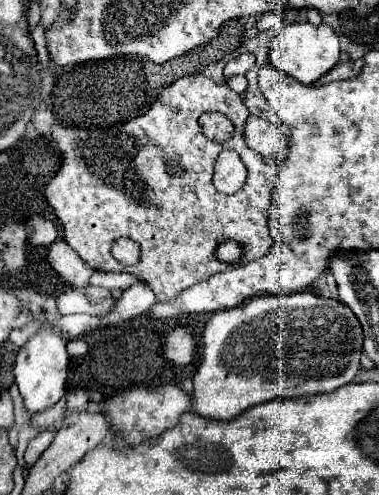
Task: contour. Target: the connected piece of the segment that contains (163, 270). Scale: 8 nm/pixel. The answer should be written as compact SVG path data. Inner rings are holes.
M191 74L161 88L147 114L133 118L131 122L125 122L121 126L83 130L53 124L51 146L59 152L61 166L55 178L47 182L45 196L63 224L67 244L93 270L129 272L141 276L153 288L159 302L169 302L183 288L189 288L195 282L203 282L213 274L235 266L245 266L247 262L267 254L267 250L271 248L271 236L267 230L267 206L271 206L271 190L275 188L275 178L281 166L265 162L247 146L247 142L243 142L243 122L247 120L247 116L249 110L243 104L243 98L235 94L227 84L217 84L203 74ZM209 110L221 112L233 122L235 136L229 142L217 144L201 134L197 120L203 112ZM225 148L235 150L243 158L249 172L249 184L233 196L225 196L213 186L213 164L219 152ZM123 236L135 240L141 246L141 260L135 266L121 264L111 256L113 242ZM227 240L237 240L239 244L243 244L243 258L237 264L225 264L215 254L217 246Z

